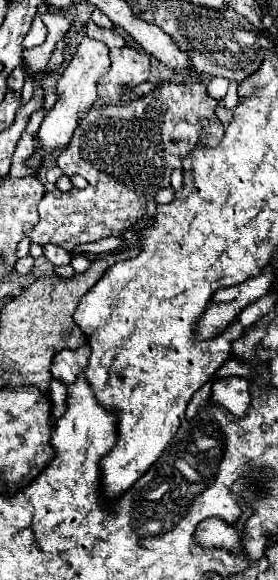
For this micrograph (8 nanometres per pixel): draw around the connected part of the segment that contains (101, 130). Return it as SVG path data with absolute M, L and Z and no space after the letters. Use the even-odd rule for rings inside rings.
M159 82L153 92L137 100L119 100L119 104L107 104L97 100L75 128L67 148L55 158L55 164L63 174L81 174L89 186L85 190L47 192L39 202L39 222L27 238L37 244L57 244L65 250L73 250L79 244L97 242L107 236L121 236L127 228L137 224L147 212L147 196L155 196L161 188L171 184L173 168L181 168L185 156L199 144L199 132L207 134L209 142L219 142L223 136L223 124L215 114L217 100L207 94L205 82Z

